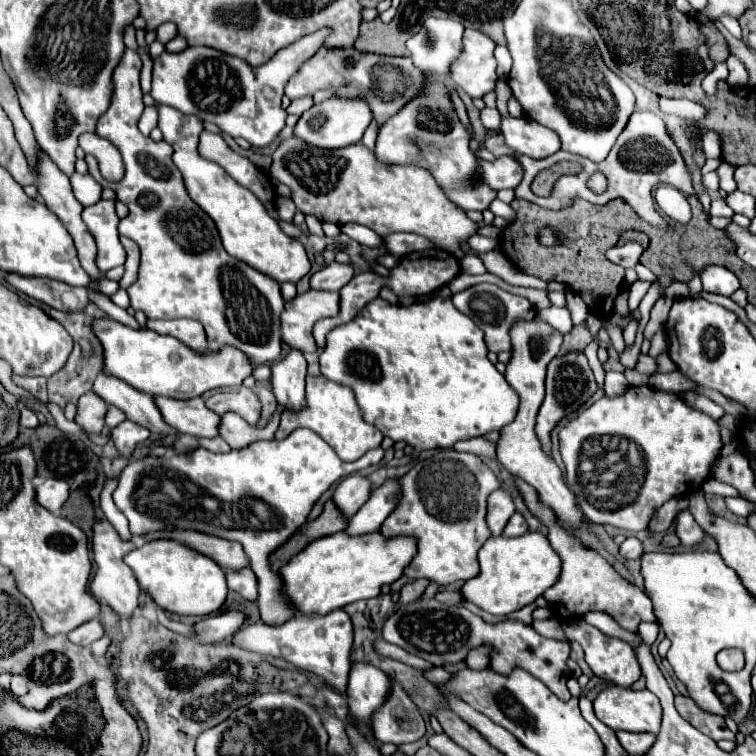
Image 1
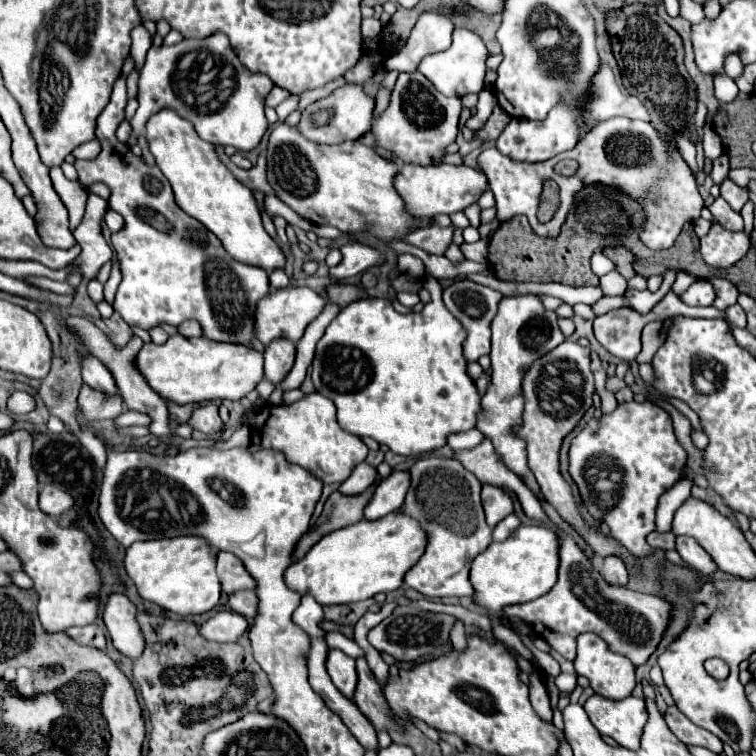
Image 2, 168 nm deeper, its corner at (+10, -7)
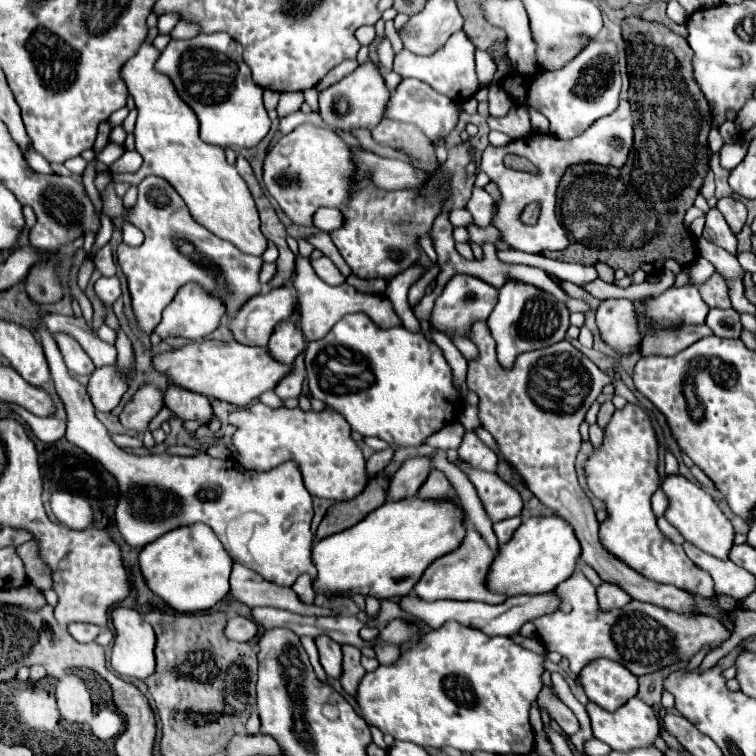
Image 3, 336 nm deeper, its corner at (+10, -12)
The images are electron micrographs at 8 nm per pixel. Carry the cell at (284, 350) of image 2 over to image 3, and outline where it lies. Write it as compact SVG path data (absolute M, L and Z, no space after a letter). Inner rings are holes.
M296 308L294 316L280 320L276 324L274 334L270 336L270 342L268 342L270 354L284 364L292 364L294 358L300 356L306 348L306 338L298 328L298 320L300 320L300 312Z

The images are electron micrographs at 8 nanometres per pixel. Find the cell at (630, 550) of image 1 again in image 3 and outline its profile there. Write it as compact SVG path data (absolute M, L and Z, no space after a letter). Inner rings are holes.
M602 582L602 586L598 588L598 606L600 606L604 612L608 612L608 610L612 610L612 608L622 608L622 606L626 606L630 600L632 600L632 598L630 598L626 592L622 592L620 588L614 588L614 584Z

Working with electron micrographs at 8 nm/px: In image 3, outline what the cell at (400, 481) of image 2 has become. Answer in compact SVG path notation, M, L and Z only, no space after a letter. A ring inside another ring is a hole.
M410 458L402 464L402 468L392 476L390 490L388 490L388 500L396 498L410 498L416 496L424 480L428 478L432 470L432 464L428 458Z

